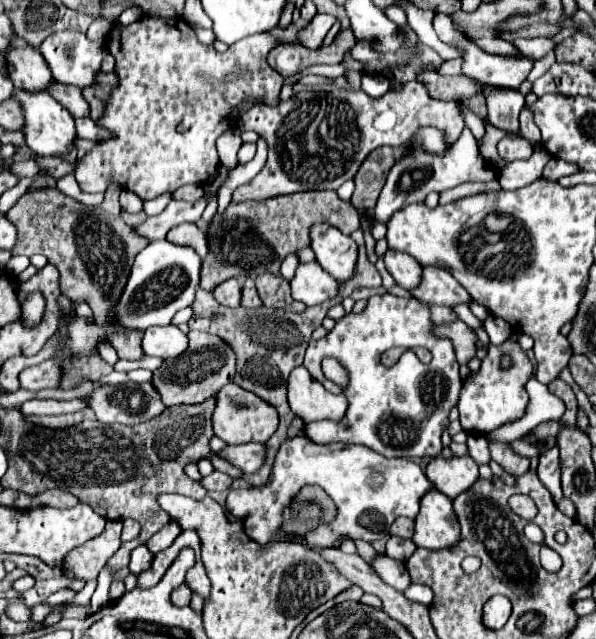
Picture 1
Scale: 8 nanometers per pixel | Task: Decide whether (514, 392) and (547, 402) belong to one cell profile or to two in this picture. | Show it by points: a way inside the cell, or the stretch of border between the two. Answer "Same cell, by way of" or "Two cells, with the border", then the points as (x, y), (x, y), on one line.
Two cells, with the border (486, 434), (502, 428), (504, 425), (510, 424), (524, 415), (529, 405), (528, 392), (525, 386), (531, 379), (531, 376), (534, 375)

